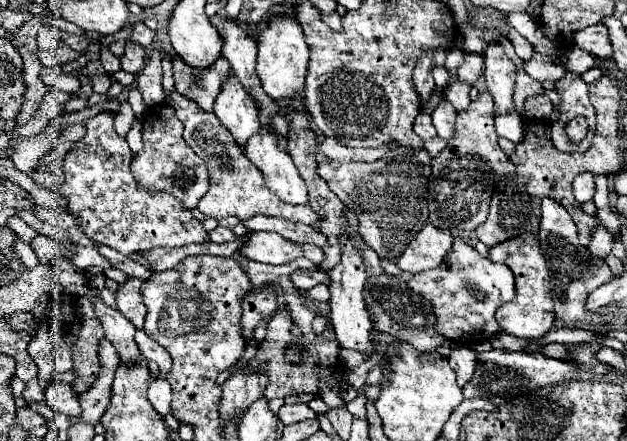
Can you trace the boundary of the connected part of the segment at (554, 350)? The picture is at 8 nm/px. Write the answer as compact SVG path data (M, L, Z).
M547 344L547 346L541 348L541 352L543 352L545 356L551 356L551 358L567 358L567 348L561 346L561 344Z

